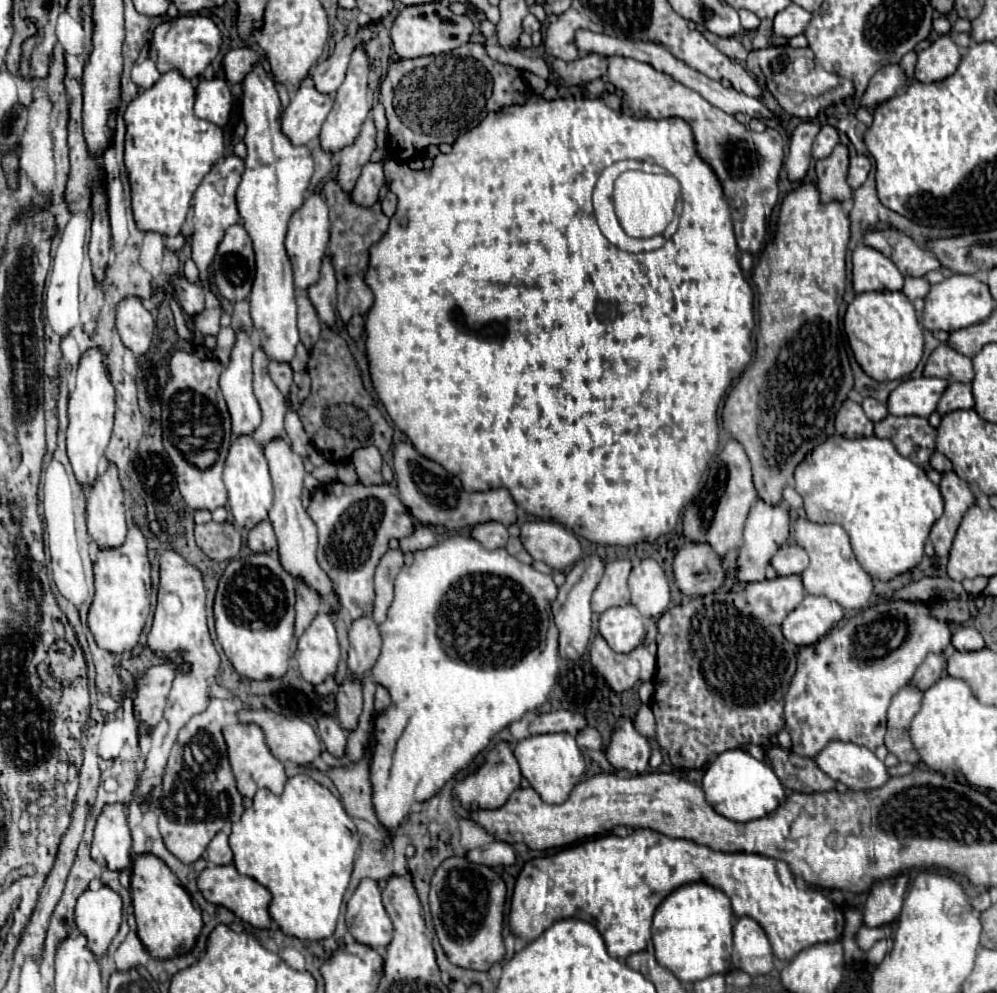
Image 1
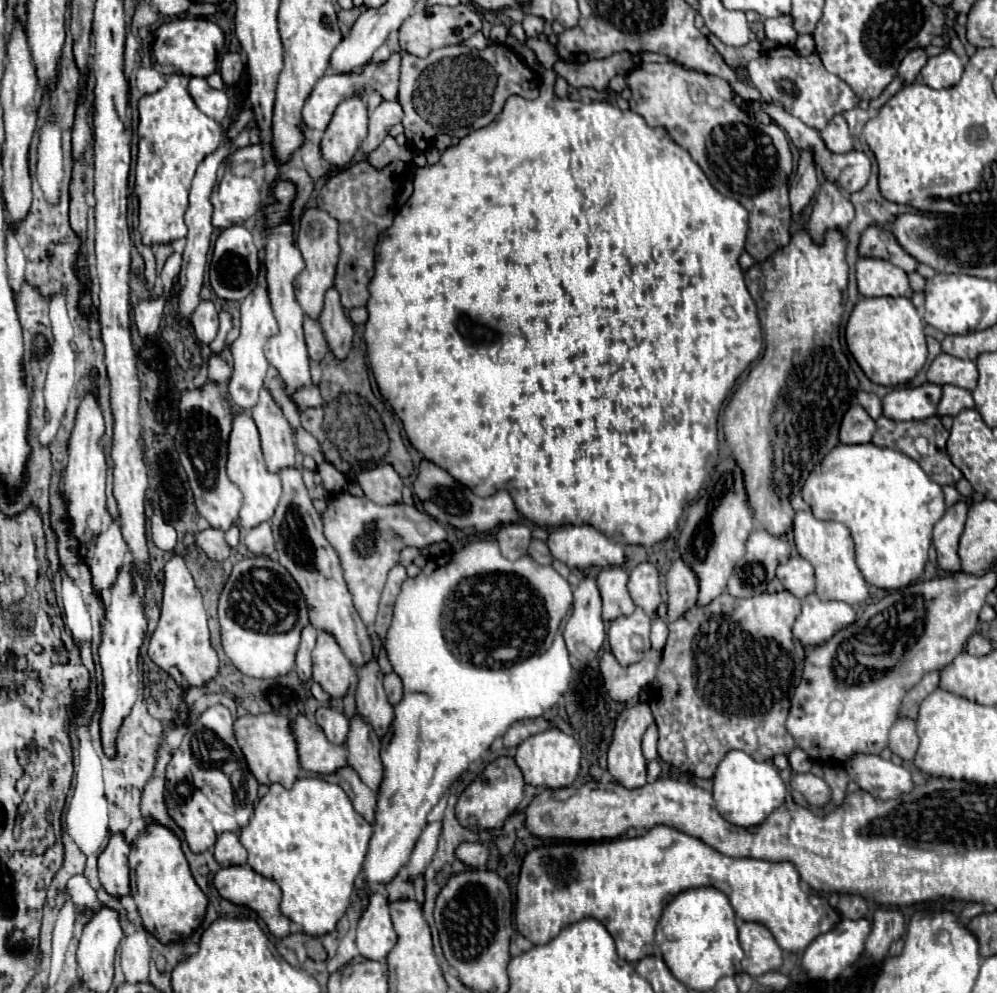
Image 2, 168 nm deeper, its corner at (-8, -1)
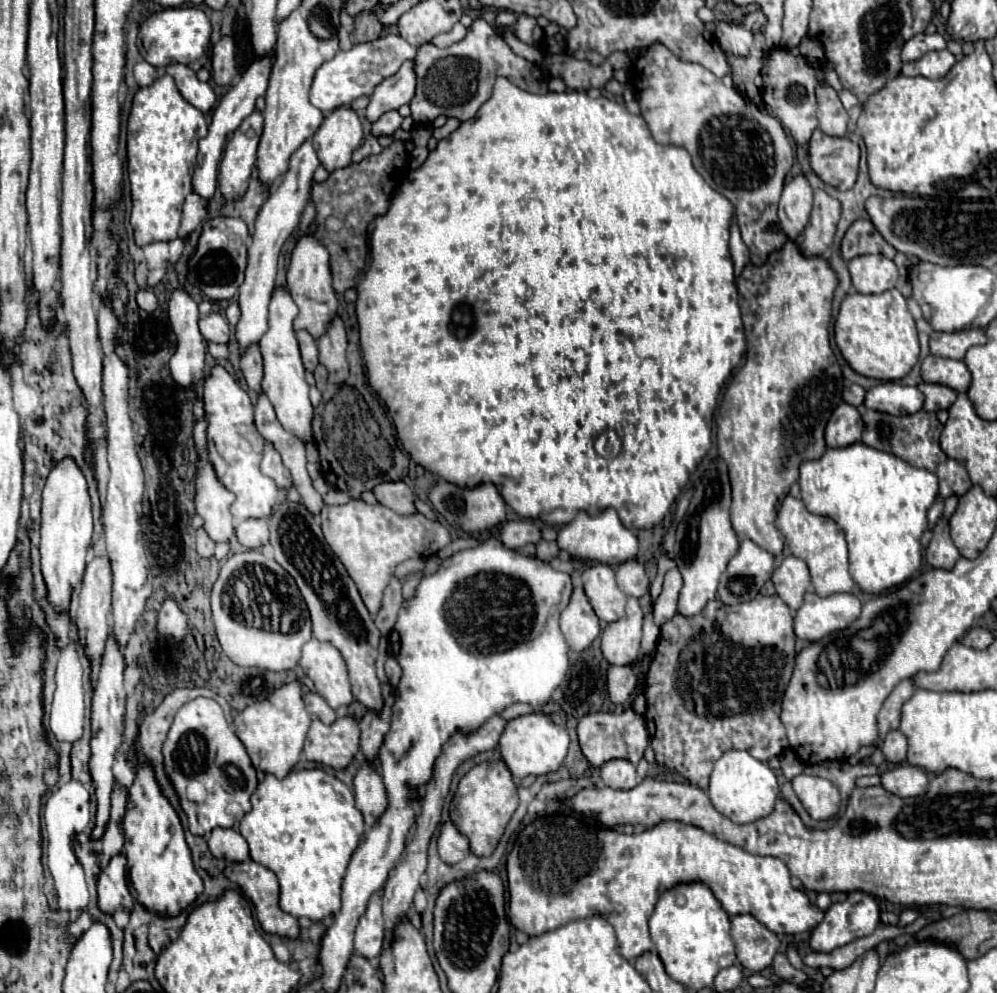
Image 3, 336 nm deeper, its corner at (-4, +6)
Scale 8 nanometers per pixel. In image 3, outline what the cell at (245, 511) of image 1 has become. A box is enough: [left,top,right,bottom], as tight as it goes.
[204,365,278,519]

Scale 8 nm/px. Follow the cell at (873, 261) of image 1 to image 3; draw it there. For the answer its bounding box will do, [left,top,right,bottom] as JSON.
[850,255,898,293]

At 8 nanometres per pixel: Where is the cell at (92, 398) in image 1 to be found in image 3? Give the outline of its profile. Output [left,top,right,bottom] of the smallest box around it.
[40,457,92,611]

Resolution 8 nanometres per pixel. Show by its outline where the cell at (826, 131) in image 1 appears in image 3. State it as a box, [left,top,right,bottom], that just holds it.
[816,85,848,137]

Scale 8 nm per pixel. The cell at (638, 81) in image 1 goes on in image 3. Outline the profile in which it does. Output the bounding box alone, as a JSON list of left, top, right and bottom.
[630,45,794,265]

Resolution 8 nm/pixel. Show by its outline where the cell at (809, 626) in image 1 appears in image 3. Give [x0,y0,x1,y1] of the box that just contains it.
[794,591,860,641]

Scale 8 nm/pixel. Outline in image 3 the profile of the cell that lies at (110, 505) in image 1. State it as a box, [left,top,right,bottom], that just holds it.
[72,555,112,659]

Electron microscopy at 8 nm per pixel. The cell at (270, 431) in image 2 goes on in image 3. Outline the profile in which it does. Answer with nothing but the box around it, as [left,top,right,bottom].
[260,441,292,487]

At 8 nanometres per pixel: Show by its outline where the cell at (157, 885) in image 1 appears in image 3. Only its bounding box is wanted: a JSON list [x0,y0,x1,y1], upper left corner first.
[122,767,204,917]

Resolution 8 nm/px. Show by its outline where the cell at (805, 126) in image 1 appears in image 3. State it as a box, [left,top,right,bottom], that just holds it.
[778,173,812,239]

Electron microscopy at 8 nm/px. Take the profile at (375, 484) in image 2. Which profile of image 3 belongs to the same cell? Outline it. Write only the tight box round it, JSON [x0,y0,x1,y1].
[372,481,414,513]

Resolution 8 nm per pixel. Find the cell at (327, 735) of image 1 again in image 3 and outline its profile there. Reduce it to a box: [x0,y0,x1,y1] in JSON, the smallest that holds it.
[304,693,336,725]

